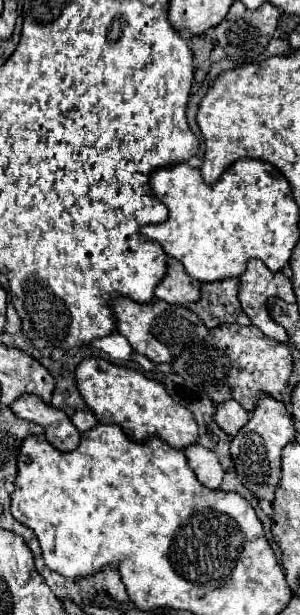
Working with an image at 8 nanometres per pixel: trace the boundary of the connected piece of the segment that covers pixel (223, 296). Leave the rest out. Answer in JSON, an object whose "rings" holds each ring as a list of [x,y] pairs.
{"rings":[[[239,279],[203,283],[199,303],[191,303],[189,309],[195,311],[209,329],[225,323],[249,325],[249,317],[241,311],[241,303],[237,299],[237,287]]]}

